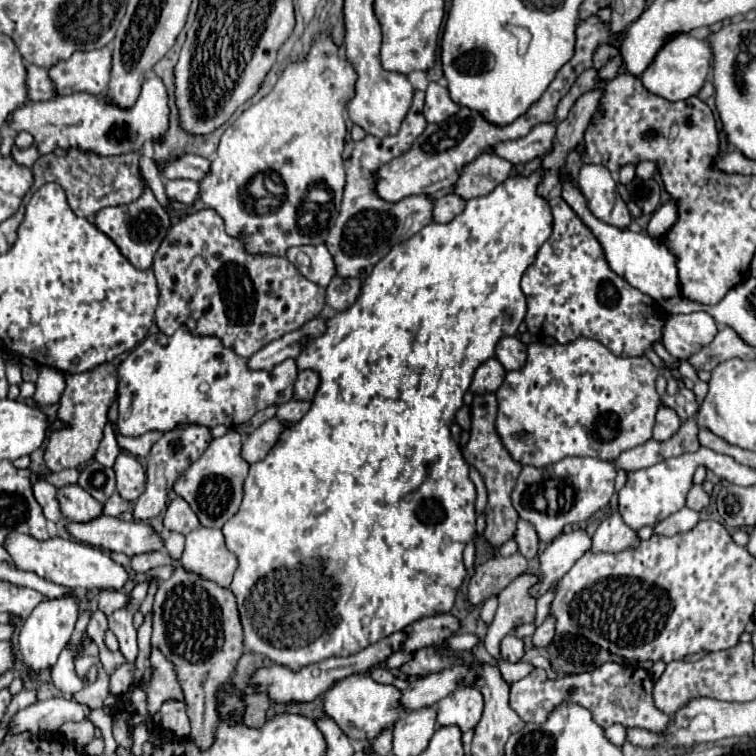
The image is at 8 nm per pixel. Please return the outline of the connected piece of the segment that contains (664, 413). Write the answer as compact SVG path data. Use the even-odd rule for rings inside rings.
M661 405L657 411L657 417L655 417L653 439L655 441L667 441L677 433L679 427L681 427L681 419L677 417L677 413L673 409Z

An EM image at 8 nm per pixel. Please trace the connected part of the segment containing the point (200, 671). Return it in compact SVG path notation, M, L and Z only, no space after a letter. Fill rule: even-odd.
M181 567L171 579L159 585L153 603L153 645L175 663L191 721L191 737L201 749L213 743L217 725L217 693L229 681L239 657L243 655L243 625L231 589L187 573Z

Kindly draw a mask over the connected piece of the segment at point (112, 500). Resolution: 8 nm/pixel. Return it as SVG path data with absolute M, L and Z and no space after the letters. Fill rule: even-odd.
M113 493L105 503L103 503L103 515L113 515L119 517L123 511L129 509L129 503L119 497L119 493Z

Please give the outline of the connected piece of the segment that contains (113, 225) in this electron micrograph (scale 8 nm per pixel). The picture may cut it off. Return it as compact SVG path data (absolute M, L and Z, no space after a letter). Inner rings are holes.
M145 189L143 195L129 203L129 205L117 205L117 207L107 207L101 209L95 219L93 219L95 227L99 231L103 231L109 239L113 239L113 243L119 247L119 251L137 267L137 269L149 269L153 263L153 255L159 249L163 237L167 235L169 227L171 227L171 219L169 213L159 205L159 201L155 199L155 195L151 193L151 189Z

